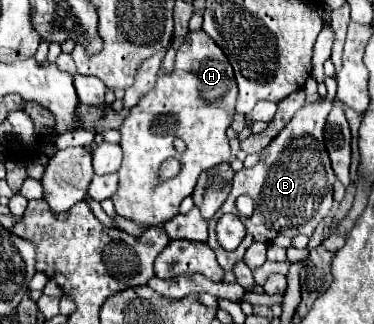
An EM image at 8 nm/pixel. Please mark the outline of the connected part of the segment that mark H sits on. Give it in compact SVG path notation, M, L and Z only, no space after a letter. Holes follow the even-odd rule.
M202 29L190 31L184 37L184 43L176 53L174 71L170 75L158 75L156 87L144 99L140 99L140 103L136 107L130 109L130 115L126 117L124 125L120 127L120 133L124 139L124 163L118 171L120 187L118 187L116 195L112 197L116 213L120 217L136 221L138 225L162 225L168 219L172 219L174 215L178 215L178 207L180 207L182 199L192 193L198 175L218 163L230 161L230 145L228 145L226 129L232 123L236 97L238 97L238 87L236 87L234 73L232 73L232 65L226 59L226 55L222 53L222 49ZM176 137L180 137L188 145L188 149L184 153L178 153L174 149L172 141ZM168 157L176 157L182 163L182 171L178 173L178 177L174 177L170 181L158 181L160 163Z

